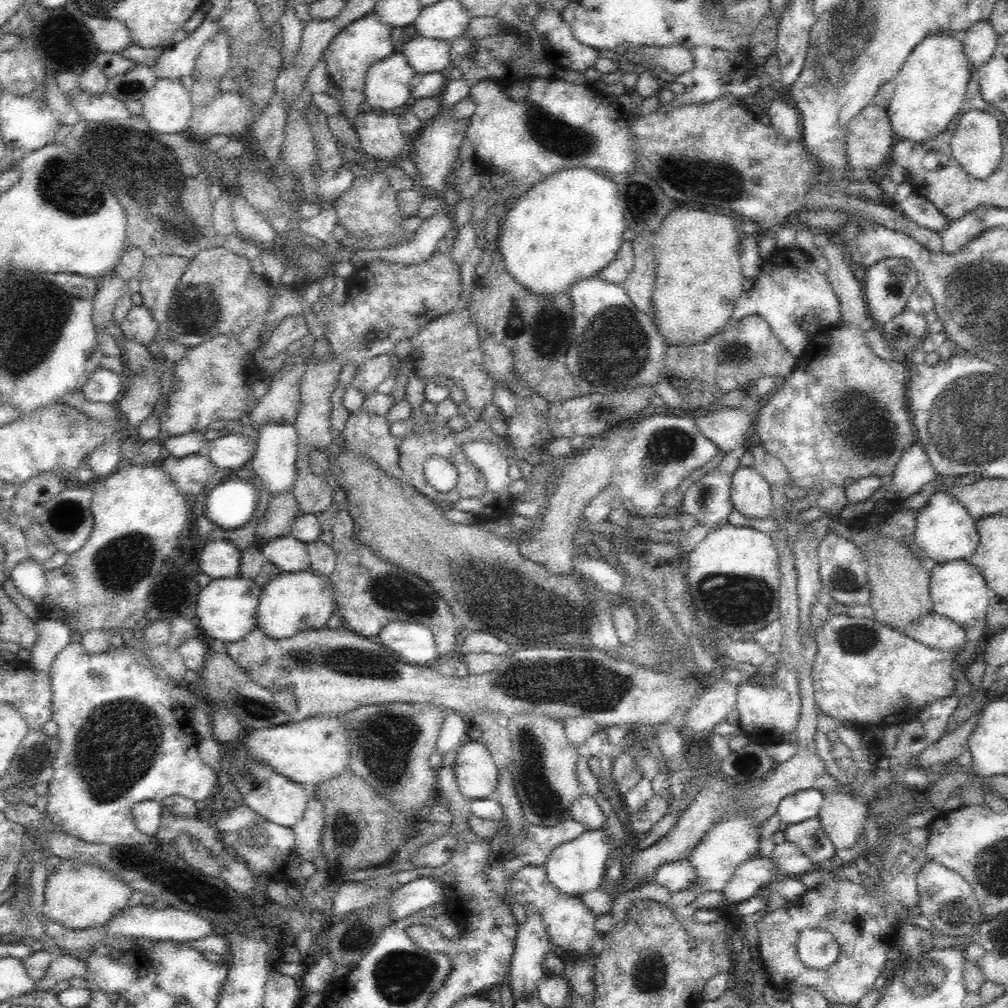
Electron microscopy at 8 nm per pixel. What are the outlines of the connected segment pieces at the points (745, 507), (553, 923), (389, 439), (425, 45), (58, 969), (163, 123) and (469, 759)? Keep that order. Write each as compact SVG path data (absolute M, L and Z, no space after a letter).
M750 464L738 467L731 478L731 501L748 518L766 518L777 513L769 482Z
M523 866L511 876L510 890L514 892L513 906L525 909L527 914L539 914L546 927L552 946L559 946L566 955L565 960L584 958L591 954L594 940L598 937L594 924L596 915L578 896L562 894L551 882L548 882L544 866Z
M360 409L351 412L343 429L343 439L347 448L359 452L388 474L401 478L402 472L398 462L399 444L402 441L390 433L391 419L370 415Z
M414 36L404 44L404 57L416 73L441 72L450 67L448 41Z
M60 951L58 955L52 957L46 974L38 982L45 989L51 990L60 980L70 980L74 977L86 978L86 972L88 972L86 961Z
M158 78L140 99L142 116L158 134L184 134L194 106L180 79Z
M480 740L459 746L453 765L458 788L466 799L495 797L500 772Z

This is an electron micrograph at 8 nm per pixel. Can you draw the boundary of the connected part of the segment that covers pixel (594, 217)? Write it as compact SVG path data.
M588 168L560 170L542 182L523 192L512 205L504 222L497 224L494 231L494 245L500 247L504 264L510 276L524 285L534 295L548 295L548 298L569 292L575 282L584 277L597 276L616 256L624 243L626 216L618 199L618 186L610 178L600 176Z

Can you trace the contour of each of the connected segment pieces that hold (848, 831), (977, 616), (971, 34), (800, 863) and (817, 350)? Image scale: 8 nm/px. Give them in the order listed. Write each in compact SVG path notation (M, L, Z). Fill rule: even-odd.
M827 791L818 818L835 848L851 848L865 826L870 804L859 794Z
M953 560L938 563L931 570L929 593L932 601L932 611L950 618L965 630L965 642L968 646L975 648L981 645L988 629L985 624L985 616L990 608L990 602L995 594L986 584L982 573L968 561Z
M980 21L961 33L964 54L970 63L970 70L976 72L996 50L999 34L990 21Z
M788 841L777 844L770 859L772 859L774 867L776 867L776 873L781 878L798 878L812 866L812 861L810 861L810 858L806 854L800 851L800 847Z
M854 326L849 327L823 327L822 331L816 332L809 337L808 346L804 350L803 355L799 358L799 363L794 370L785 377L785 382L781 384L771 398L764 398L757 414L754 415L752 434L754 440L766 447L766 451L774 455L782 462L789 472L789 477L795 486L806 488L808 493L824 492L830 486L850 486L853 482L859 481L860 478L867 476L880 477L884 475L892 475L895 466L904 455L904 452L916 442L914 436L914 423L910 420L910 411L908 410L906 390L909 379L910 369L906 364L908 361L898 357L895 360L882 360L876 356L864 337L865 331Z

